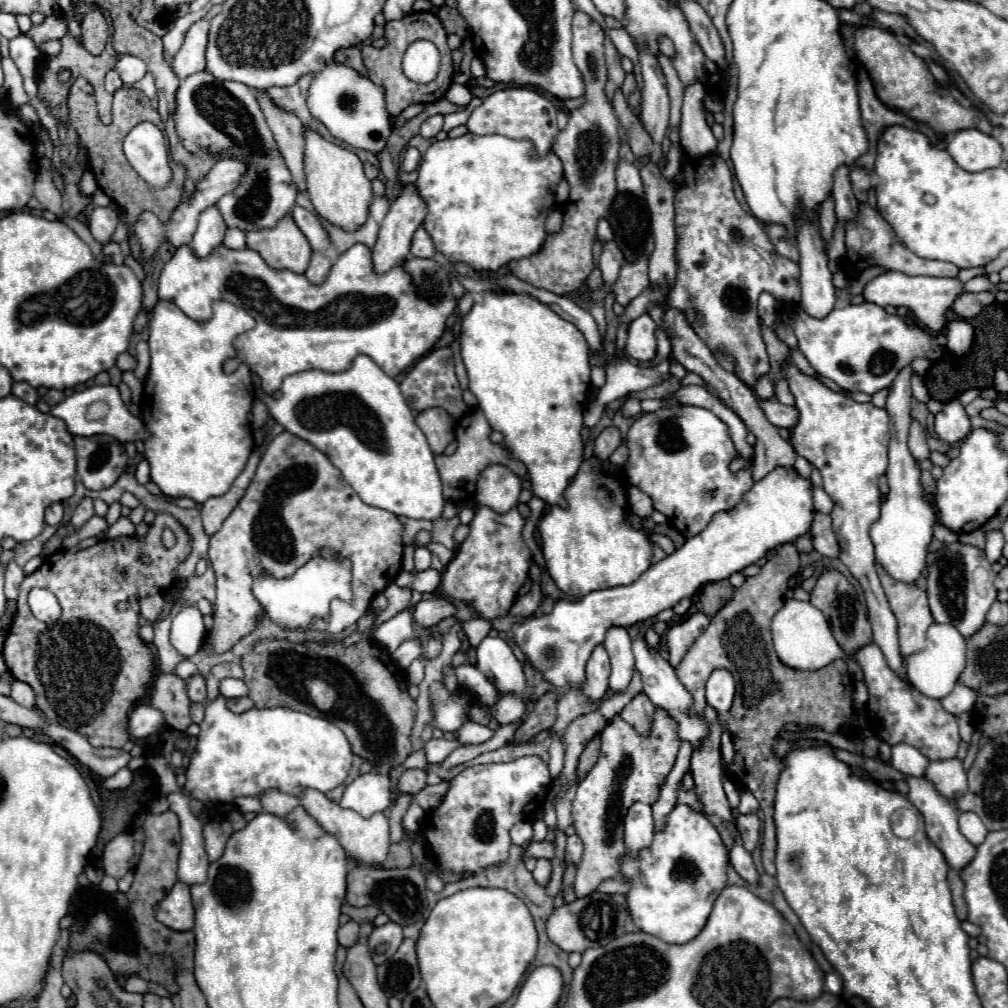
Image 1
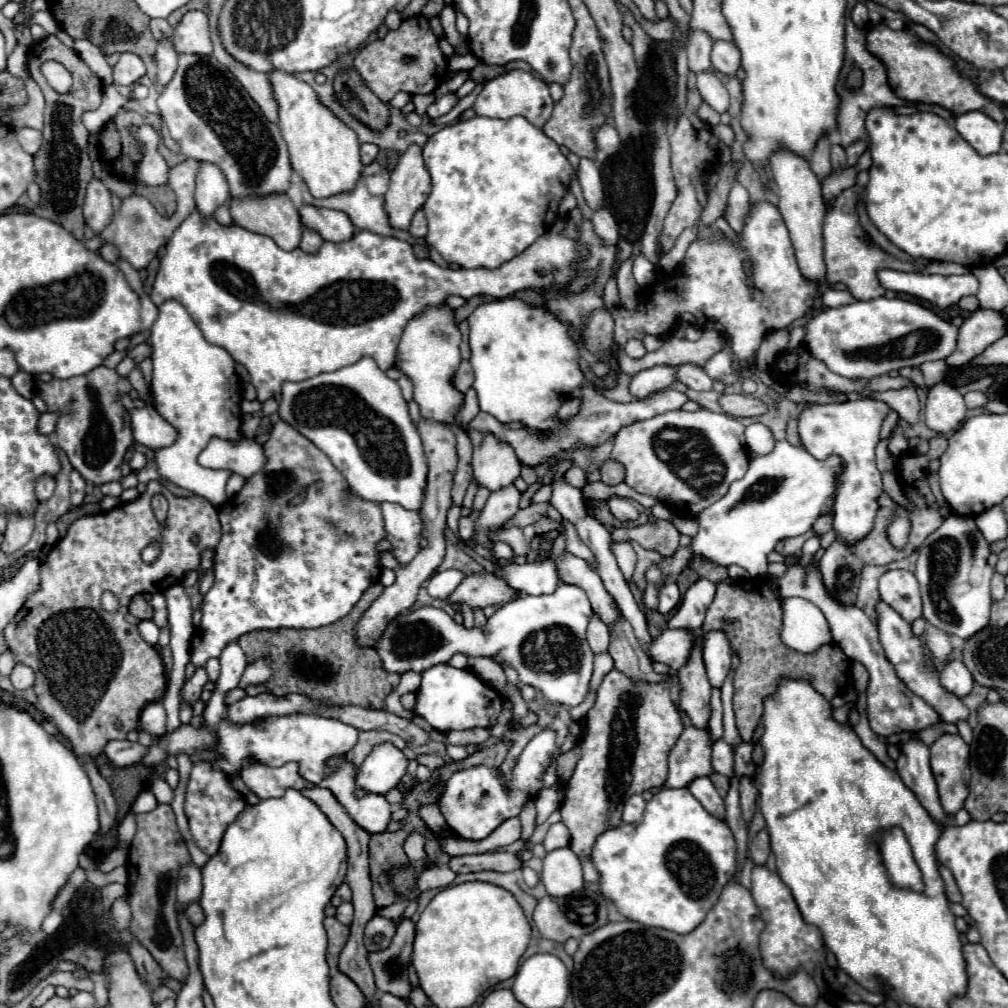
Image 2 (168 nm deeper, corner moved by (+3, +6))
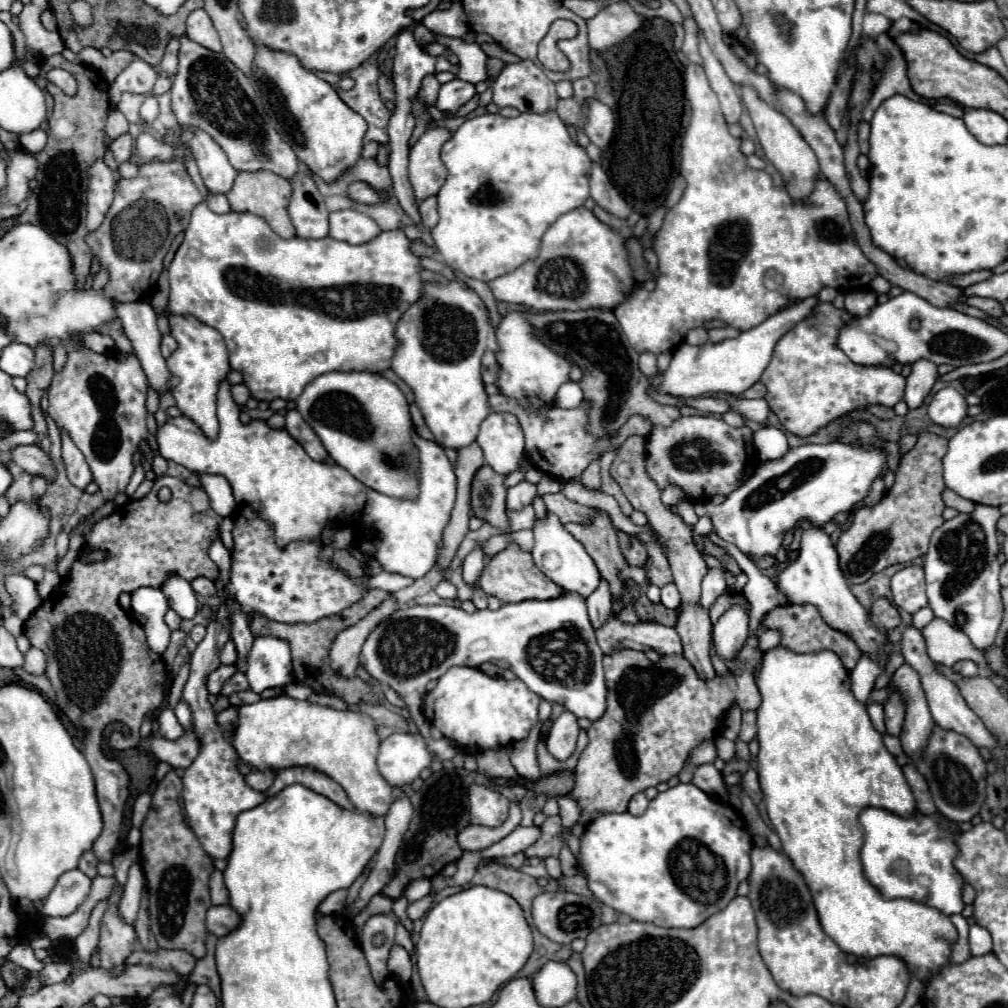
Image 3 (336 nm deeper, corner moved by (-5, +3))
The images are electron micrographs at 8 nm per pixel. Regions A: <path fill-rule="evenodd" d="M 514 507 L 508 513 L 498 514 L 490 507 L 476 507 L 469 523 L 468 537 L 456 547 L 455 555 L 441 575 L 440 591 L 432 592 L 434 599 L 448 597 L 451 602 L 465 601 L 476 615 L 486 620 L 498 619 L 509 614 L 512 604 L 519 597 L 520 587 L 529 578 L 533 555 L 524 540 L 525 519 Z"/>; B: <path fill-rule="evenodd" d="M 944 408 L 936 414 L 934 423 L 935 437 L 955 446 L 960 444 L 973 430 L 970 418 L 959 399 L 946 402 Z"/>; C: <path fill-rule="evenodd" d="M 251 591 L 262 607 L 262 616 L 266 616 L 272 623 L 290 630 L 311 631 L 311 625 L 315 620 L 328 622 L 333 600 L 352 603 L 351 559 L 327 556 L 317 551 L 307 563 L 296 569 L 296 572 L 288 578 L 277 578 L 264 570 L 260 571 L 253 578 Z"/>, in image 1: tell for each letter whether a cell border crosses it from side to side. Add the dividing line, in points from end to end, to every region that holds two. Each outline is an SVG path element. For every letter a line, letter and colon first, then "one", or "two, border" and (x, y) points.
A: one
B: one
C: one

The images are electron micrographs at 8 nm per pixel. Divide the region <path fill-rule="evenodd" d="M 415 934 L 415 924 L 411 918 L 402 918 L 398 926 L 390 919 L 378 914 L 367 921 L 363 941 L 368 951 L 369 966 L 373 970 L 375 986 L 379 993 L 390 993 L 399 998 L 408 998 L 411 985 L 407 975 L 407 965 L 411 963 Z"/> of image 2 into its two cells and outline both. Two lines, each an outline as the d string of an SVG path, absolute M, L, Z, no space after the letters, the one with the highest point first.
M375 914L367 921L363 941L368 952L387 949L396 933L396 925L390 919Z
M402 918L387 949L368 952L369 966L373 970L375 986L379 993L390 993L399 998L408 998L411 992L407 965L411 963L413 940L416 928L411 918Z

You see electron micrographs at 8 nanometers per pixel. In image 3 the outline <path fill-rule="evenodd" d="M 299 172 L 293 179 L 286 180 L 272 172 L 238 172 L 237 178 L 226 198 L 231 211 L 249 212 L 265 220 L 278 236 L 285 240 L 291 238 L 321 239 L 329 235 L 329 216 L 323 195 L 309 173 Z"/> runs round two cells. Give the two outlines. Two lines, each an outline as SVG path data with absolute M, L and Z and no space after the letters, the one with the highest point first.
M238 172L233 188L231 188L230 193L226 194L226 198L230 204L231 211L255 214L255 216L259 216L265 220L278 236L289 240L296 238L294 224L291 222L291 217L287 212L291 193L292 185L290 184L290 180L286 180L279 175L273 175L272 172Z
M299 172L290 179L292 193L287 207L296 237L301 239L321 239L329 235L329 216L323 195L309 173Z

